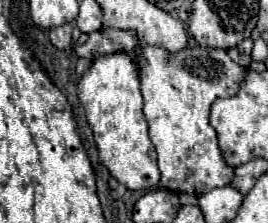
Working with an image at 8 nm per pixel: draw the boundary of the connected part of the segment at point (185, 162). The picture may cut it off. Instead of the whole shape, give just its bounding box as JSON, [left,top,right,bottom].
[73,28,247,194]

